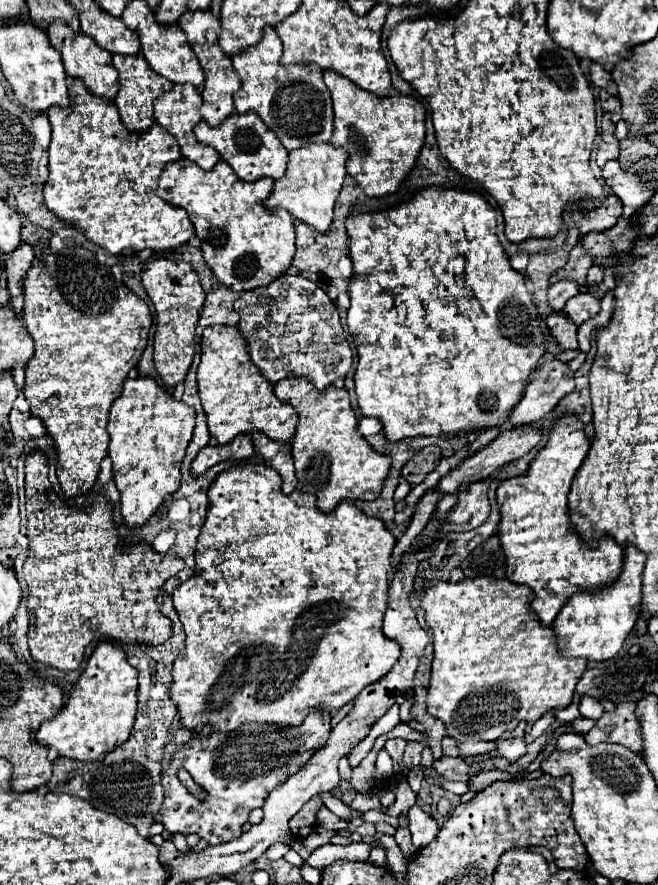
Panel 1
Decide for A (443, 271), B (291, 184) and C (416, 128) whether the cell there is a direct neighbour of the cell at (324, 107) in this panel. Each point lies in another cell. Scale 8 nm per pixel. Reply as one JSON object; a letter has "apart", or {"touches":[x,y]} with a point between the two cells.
{"A":"apart","B":{"touches":[307,144]},"C":{"touches":[331,103]}}

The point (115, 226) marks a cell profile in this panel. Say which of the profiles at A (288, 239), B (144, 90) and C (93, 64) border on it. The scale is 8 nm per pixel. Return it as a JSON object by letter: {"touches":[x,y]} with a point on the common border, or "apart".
{"A":{"touches":[169,202]},"B":{"touches":[126,126]},"C":{"touches":[90,90]}}

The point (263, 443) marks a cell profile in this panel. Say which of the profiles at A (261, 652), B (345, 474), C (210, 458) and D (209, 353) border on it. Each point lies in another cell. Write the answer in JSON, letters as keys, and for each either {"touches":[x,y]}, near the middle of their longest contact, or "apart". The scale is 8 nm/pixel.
{"A":{"touches":[280,478]},"B":{"touches":[294,465]},"C":"apart","D":{"touches":[269,436]}}

